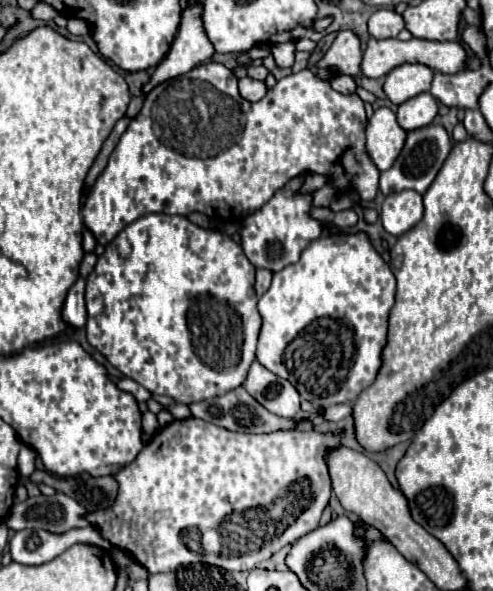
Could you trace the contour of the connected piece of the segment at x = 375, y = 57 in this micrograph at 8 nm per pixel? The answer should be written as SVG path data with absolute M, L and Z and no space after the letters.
M371 38L367 44L367 50L363 52L361 72L367 78L381 78L389 74L395 66L401 66L403 62L411 62L411 64L419 62L429 66L431 70L437 70L443 74L455 74L465 68L465 50L457 42L431 42L431 40L419 40L419 38L401 42L399 38L385 38L385 40Z

